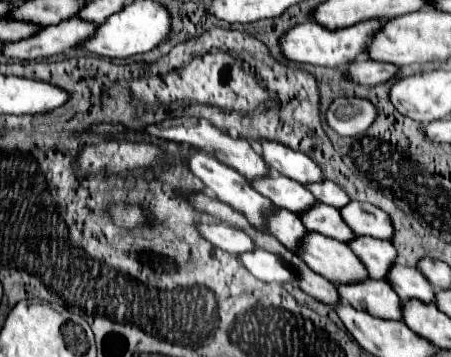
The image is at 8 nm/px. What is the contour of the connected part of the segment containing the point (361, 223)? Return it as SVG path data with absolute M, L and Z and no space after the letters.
M350 202L340 208L342 218L356 236L374 236L390 240L392 222L386 212L366 202Z

